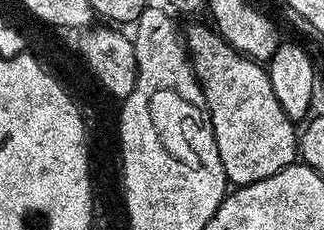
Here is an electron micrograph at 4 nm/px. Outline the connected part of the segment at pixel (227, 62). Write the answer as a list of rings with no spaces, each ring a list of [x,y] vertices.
[[[207,22],[191,24],[185,28],[185,43],[191,57],[191,69],[195,71],[201,90],[205,94],[207,110],[211,113],[217,150],[221,154],[228,181],[235,186],[261,182],[261,178],[269,178],[285,170],[285,166],[296,163],[297,124],[285,114],[281,102],[277,102],[277,94],[273,94],[273,82],[269,82],[266,67],[260,61],[251,60],[233,46],[226,44],[223,37]]]

